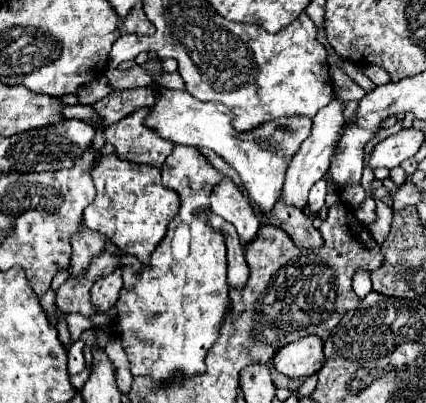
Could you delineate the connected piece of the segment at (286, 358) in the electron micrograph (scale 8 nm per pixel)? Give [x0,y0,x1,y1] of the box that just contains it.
[273,336,323,378]

